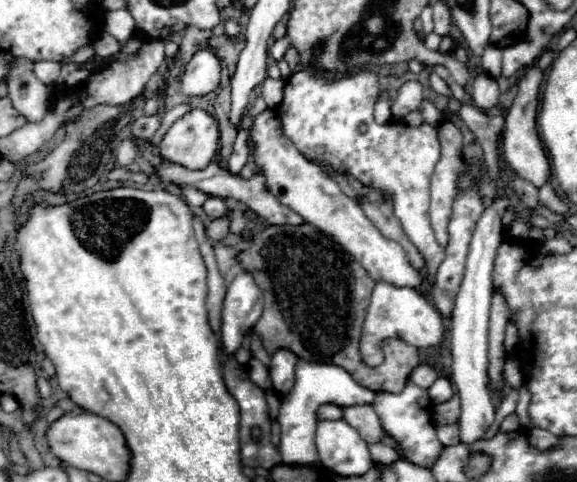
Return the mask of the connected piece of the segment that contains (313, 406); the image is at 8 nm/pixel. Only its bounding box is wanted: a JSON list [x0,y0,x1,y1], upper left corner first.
[279,360,375,466]

